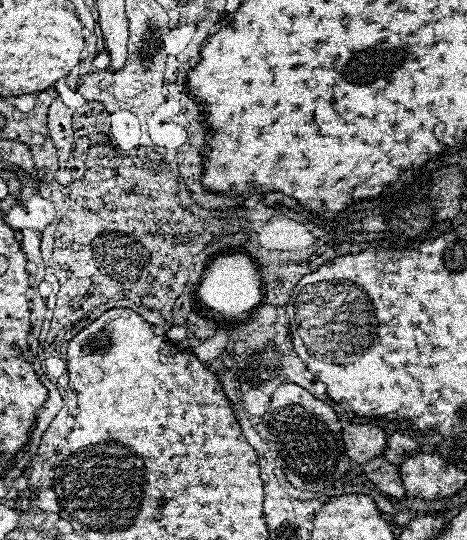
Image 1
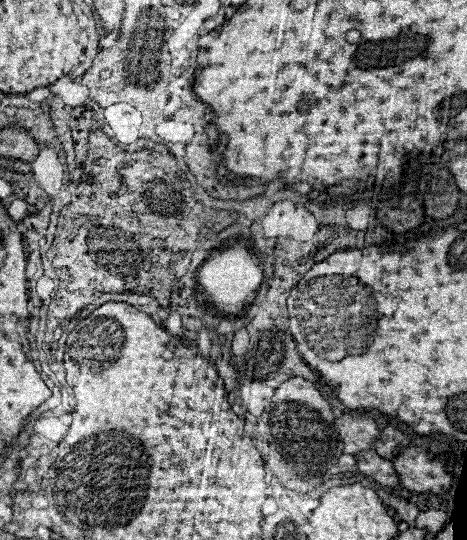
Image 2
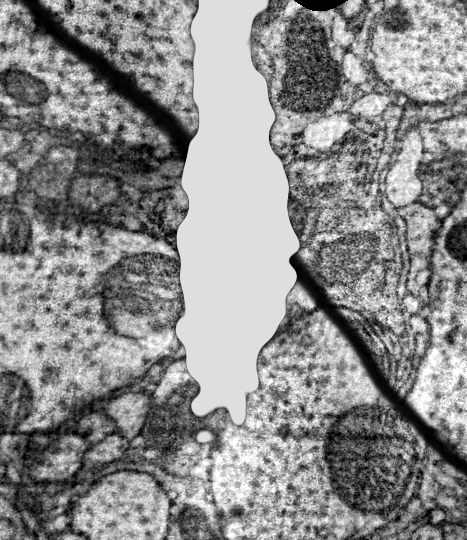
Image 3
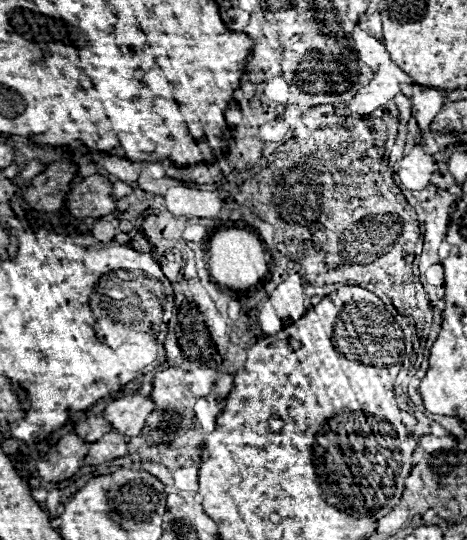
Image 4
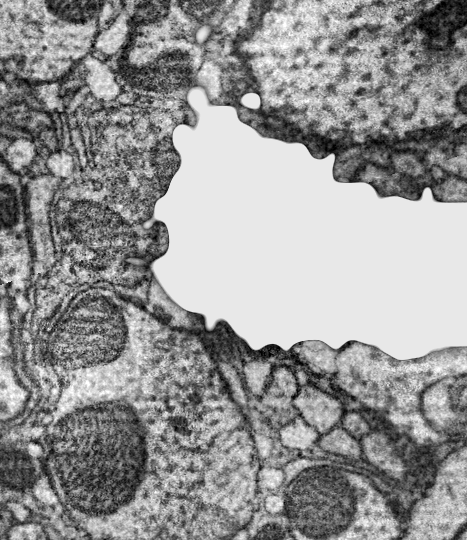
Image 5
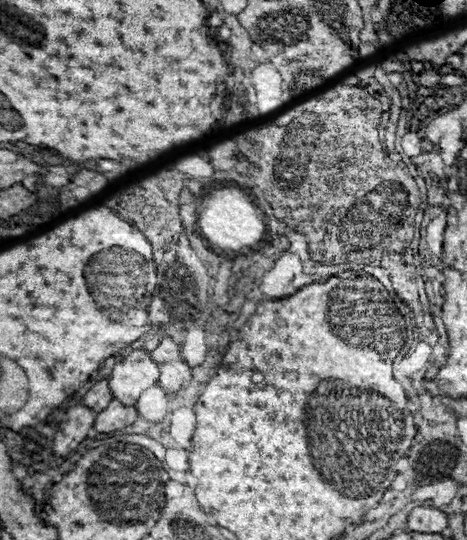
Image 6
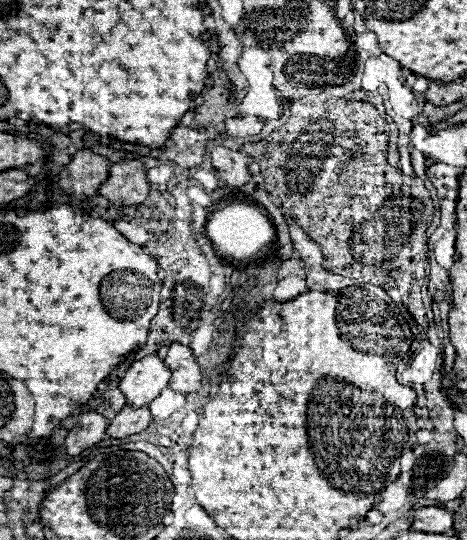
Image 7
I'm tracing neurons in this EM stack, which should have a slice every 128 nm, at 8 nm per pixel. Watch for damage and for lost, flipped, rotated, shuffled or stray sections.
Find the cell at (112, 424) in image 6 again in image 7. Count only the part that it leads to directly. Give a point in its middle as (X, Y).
(129, 422)

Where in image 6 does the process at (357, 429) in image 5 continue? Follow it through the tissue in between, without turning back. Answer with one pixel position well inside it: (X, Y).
(98, 399)

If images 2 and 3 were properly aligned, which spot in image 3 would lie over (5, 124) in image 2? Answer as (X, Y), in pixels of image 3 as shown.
(450, 134)

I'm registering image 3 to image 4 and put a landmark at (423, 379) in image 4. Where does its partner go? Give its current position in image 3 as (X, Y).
(409, 393)

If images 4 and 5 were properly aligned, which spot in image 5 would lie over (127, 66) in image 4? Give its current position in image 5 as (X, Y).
(350, 62)

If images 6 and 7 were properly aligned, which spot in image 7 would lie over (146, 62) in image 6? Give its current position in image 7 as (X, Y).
(138, 44)

